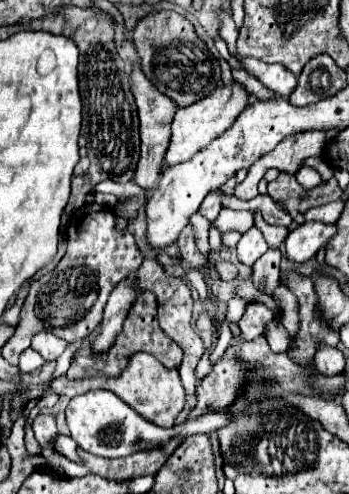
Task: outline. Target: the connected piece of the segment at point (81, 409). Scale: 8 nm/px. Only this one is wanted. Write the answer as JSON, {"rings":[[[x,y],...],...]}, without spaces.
{"rings":[[[88,391],[84,395],[78,395],[70,401],[66,407],[66,423],[70,427],[70,437],[76,441],[76,445],[92,455],[98,457],[126,457],[142,447],[156,447],[166,441],[170,441],[174,435],[190,437],[194,433],[212,433],[220,427],[226,427],[230,423],[230,413],[226,409],[216,413],[206,413],[198,419],[188,419],[180,425],[174,425],[170,429],[162,429],[150,421],[146,421],[142,415],[138,415],[134,409],[130,409],[120,397],[116,397],[112,391]]]}

